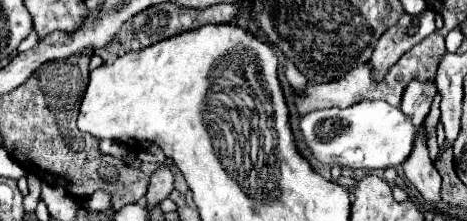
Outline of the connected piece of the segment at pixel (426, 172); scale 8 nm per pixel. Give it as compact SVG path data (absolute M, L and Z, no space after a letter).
M421 133L417 135L417 143L413 143L413 151L409 153L409 159L405 159L403 163L403 171L405 177L419 189L419 193L429 203L441 201L441 177L433 167L429 149L425 145L425 139L421 139Z

